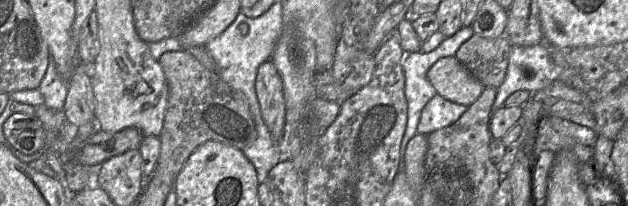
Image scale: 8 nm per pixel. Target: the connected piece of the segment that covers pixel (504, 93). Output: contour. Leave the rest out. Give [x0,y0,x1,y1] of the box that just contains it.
[491,42,559,115]

